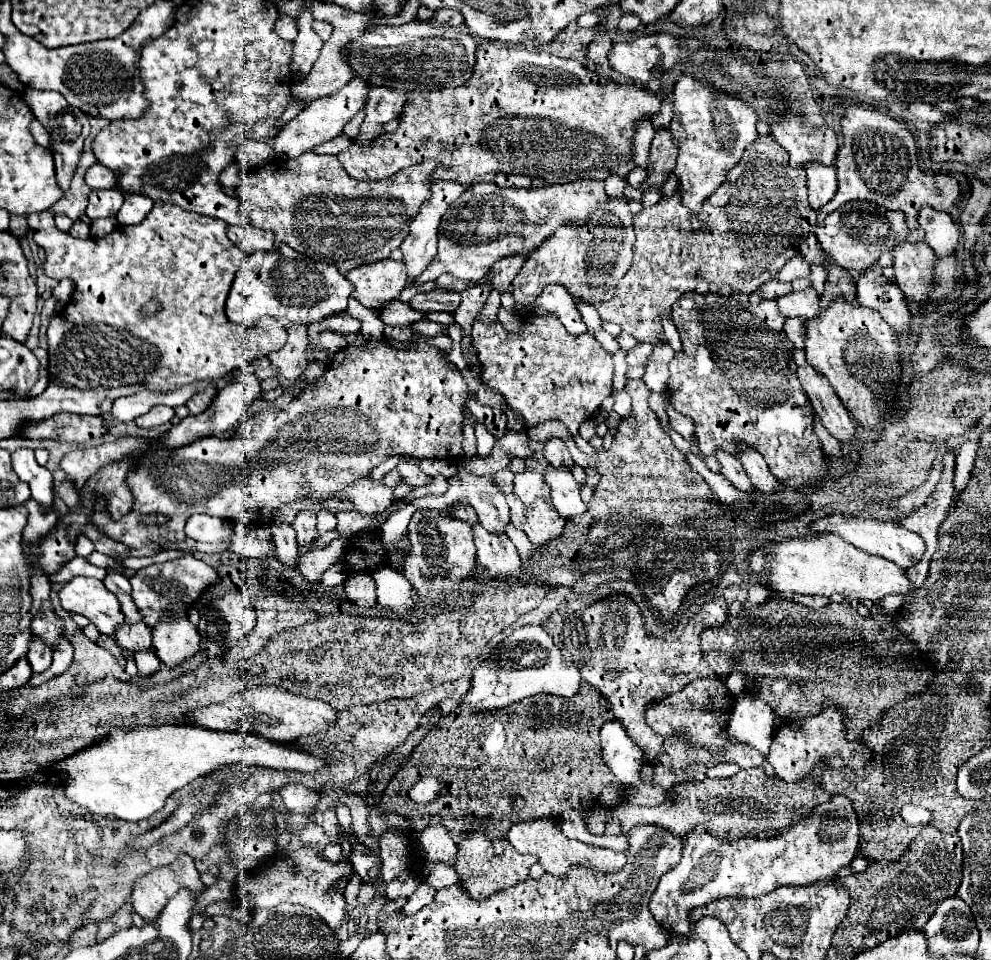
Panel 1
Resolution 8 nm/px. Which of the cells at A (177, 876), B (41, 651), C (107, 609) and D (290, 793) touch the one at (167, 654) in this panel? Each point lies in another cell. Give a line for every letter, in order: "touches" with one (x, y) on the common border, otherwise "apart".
A: apart
B: apart
C: apart
D: apart

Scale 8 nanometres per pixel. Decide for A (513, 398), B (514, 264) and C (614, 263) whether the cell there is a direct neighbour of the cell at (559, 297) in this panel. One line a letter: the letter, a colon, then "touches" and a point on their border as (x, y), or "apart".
A: touches (560, 322)
B: apart
C: touches (551, 284)

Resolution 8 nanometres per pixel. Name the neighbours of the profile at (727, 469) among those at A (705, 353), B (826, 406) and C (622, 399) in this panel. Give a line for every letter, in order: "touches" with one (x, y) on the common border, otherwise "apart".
A: touches (723, 449)
B: apart
C: apart

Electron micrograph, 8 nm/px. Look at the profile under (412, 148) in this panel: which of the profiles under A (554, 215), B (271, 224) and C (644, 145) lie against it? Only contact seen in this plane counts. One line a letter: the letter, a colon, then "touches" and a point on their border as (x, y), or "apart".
A: touches (576, 180)
B: touches (387, 176)
C: touches (633, 138)

